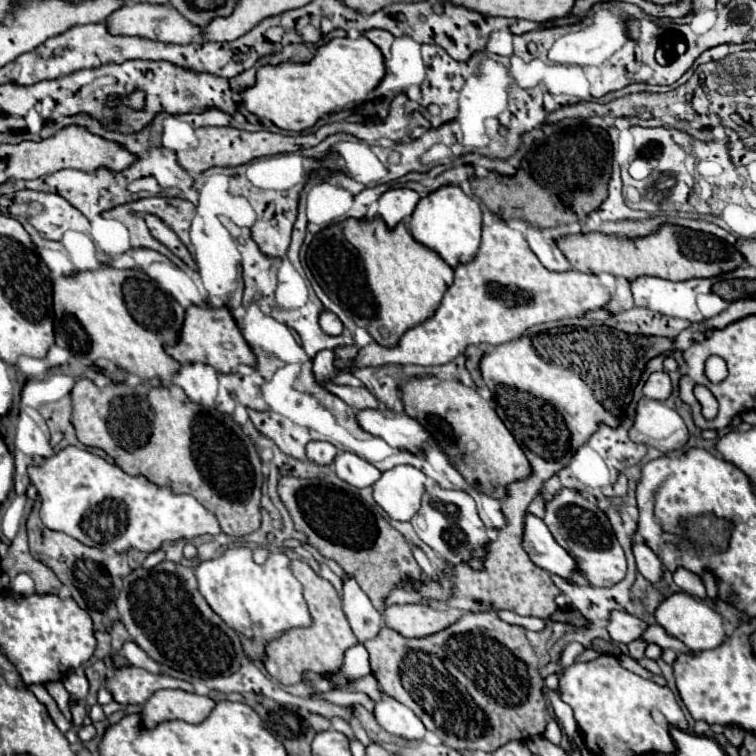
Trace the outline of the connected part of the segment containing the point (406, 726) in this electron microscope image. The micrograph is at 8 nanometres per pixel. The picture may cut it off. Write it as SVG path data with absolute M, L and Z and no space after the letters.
M392 699L378 701L374 709L374 717L390 735L404 737L408 741L422 741L426 735L426 727L414 715L414 711L398 701Z

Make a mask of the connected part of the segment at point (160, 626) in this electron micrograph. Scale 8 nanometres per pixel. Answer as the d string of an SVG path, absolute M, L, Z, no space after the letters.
M162 561L152 569L136 569L124 577L124 589L116 601L120 619L130 637L156 663L190 677L220 677L240 669L244 655L240 637L224 625L198 591L194 569Z

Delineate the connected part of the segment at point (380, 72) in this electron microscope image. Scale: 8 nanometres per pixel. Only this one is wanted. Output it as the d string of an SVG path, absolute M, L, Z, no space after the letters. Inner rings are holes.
M348 37L332 39L318 49L310 63L260 67L256 73L256 85L242 93L242 105L260 119L272 121L280 129L300 133L314 127L322 115L328 115L338 107L366 101L384 79L384 73L384 55L380 47L366 37L358 37L356 41Z

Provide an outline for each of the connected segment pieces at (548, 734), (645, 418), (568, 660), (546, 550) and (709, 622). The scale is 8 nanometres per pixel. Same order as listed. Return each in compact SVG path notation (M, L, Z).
M548 717L548 725L546 725L546 731L544 731L544 737L546 737L550 743L554 743L554 745L560 743L562 731L560 731L560 725L556 723L554 717Z
M640 399L636 409L636 421L630 431L632 441L656 447L662 453L670 453L688 443L688 429L682 417L660 401Z
M570 643L570 645L564 649L564 653L562 653L562 665L564 665L564 667L572 665L582 651L586 651L586 647L584 647L582 643Z
M526 515L524 519L524 549L538 567L566 579L568 583L578 583L580 569L574 557L556 543L546 523L534 515Z
M674 593L670 599L666 599L658 609L656 609L656 619L658 623L674 637L678 637L682 643L686 643L694 653L714 649L722 645L722 641L728 637L722 617L704 601L694 599L686 593Z

